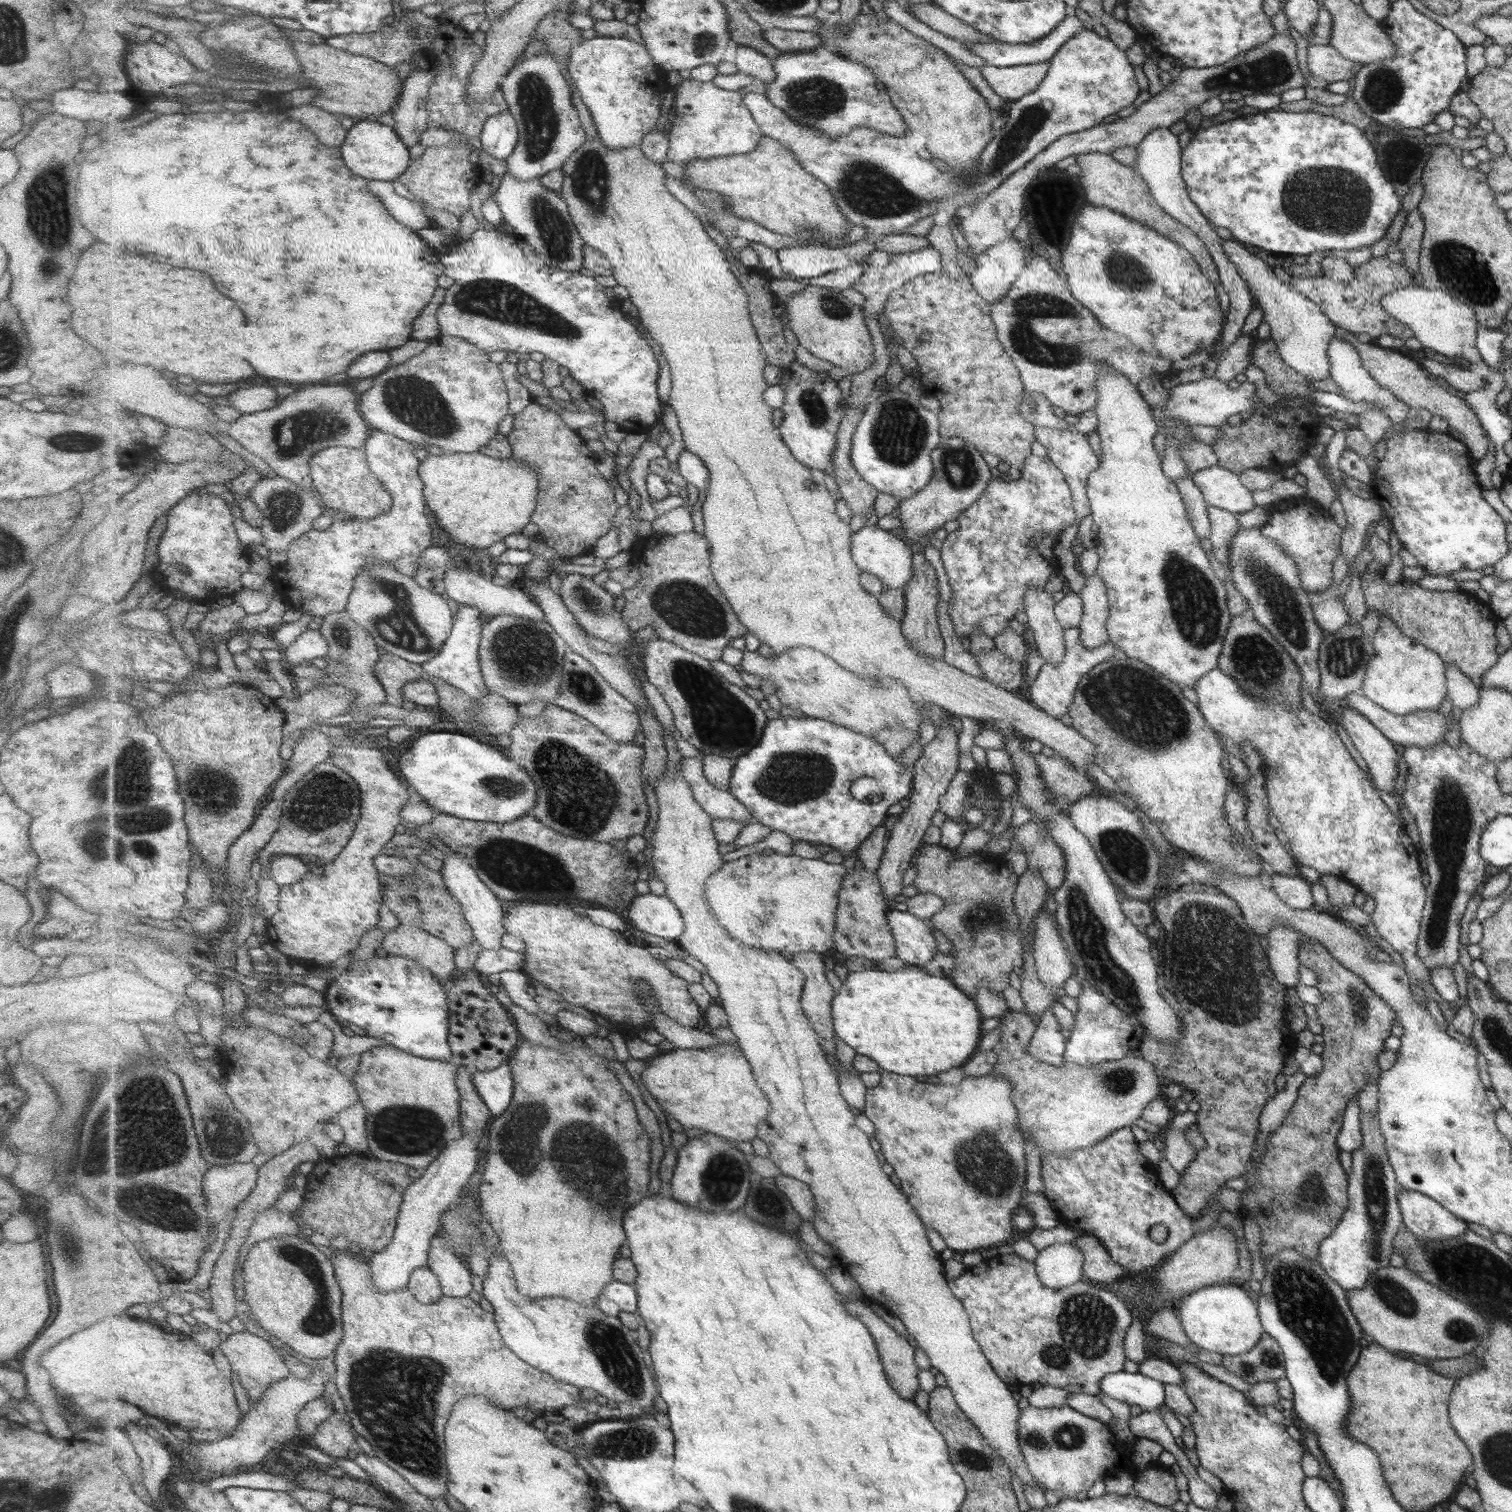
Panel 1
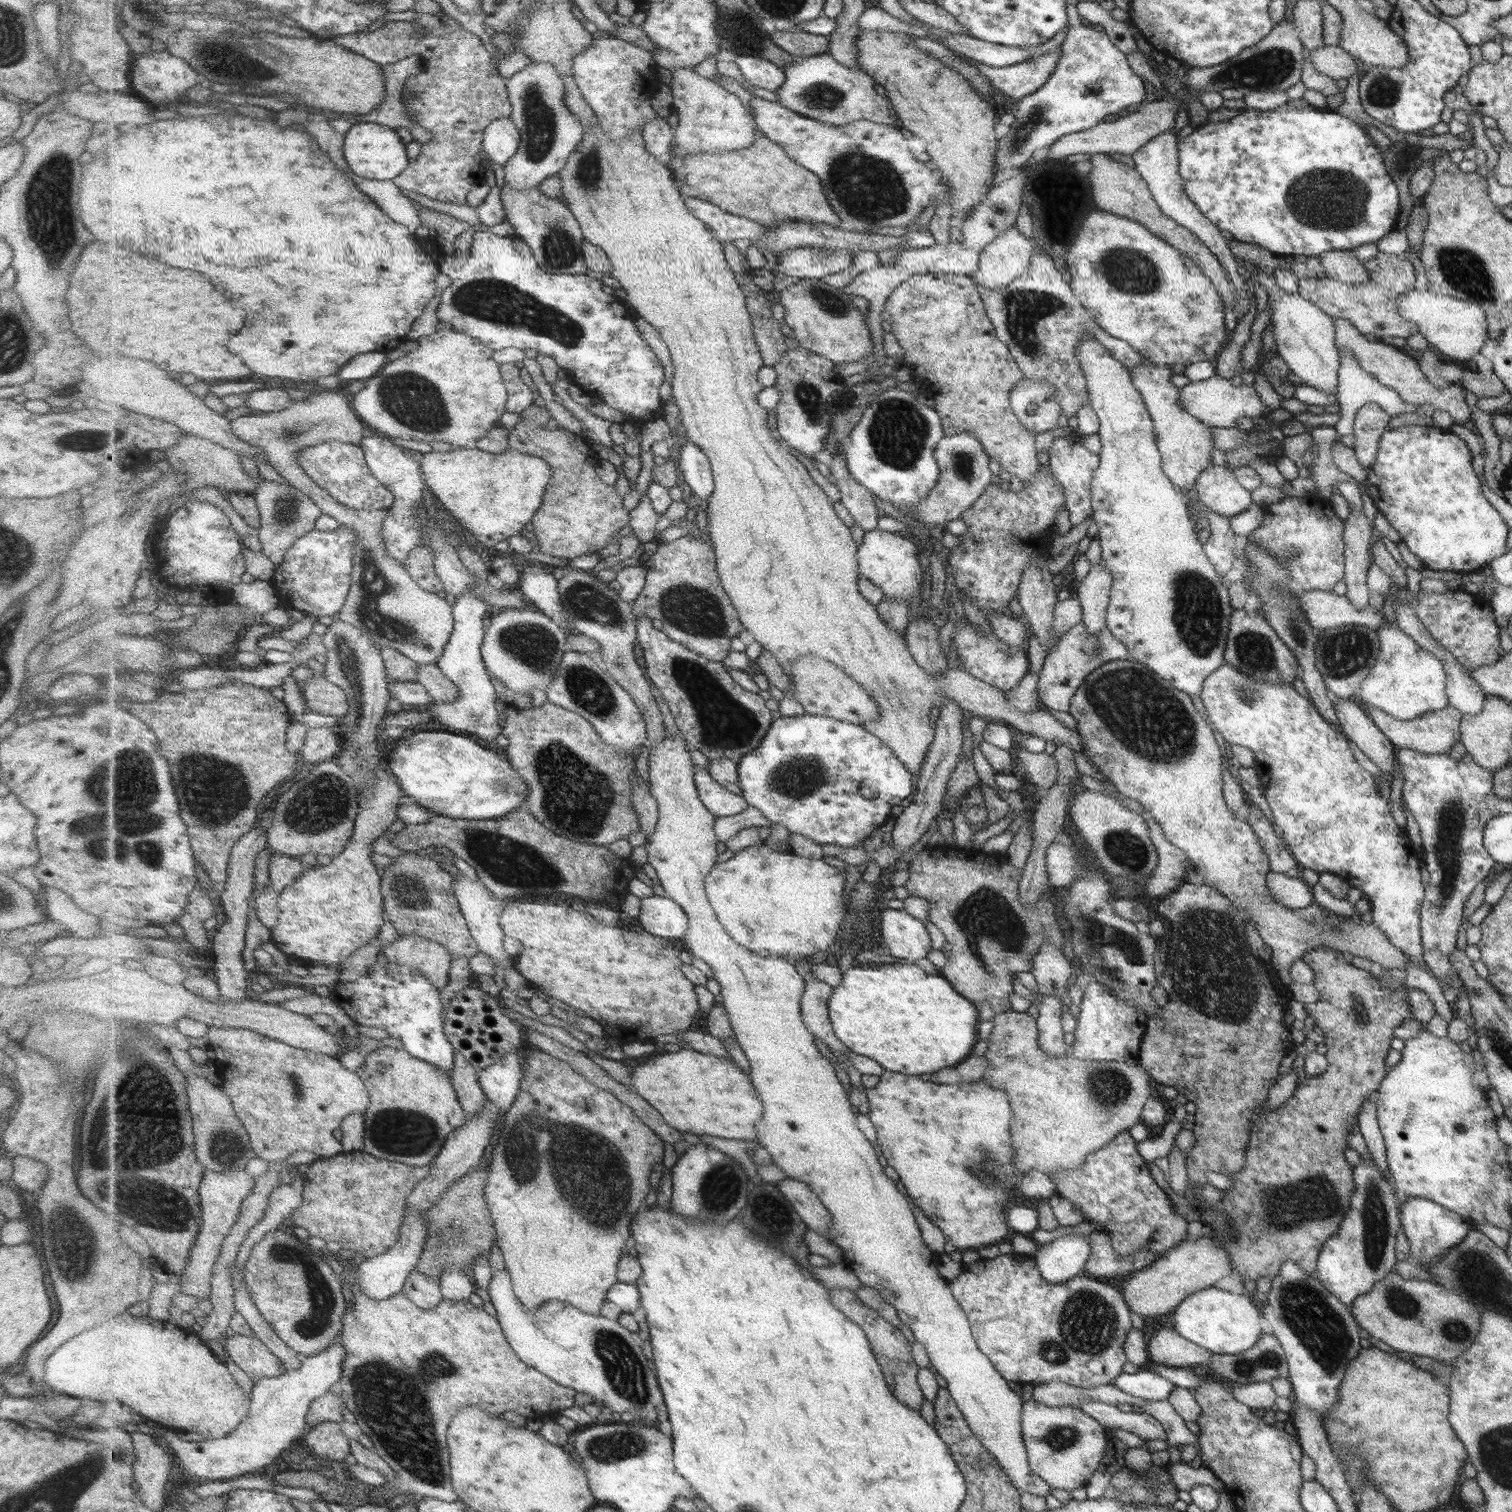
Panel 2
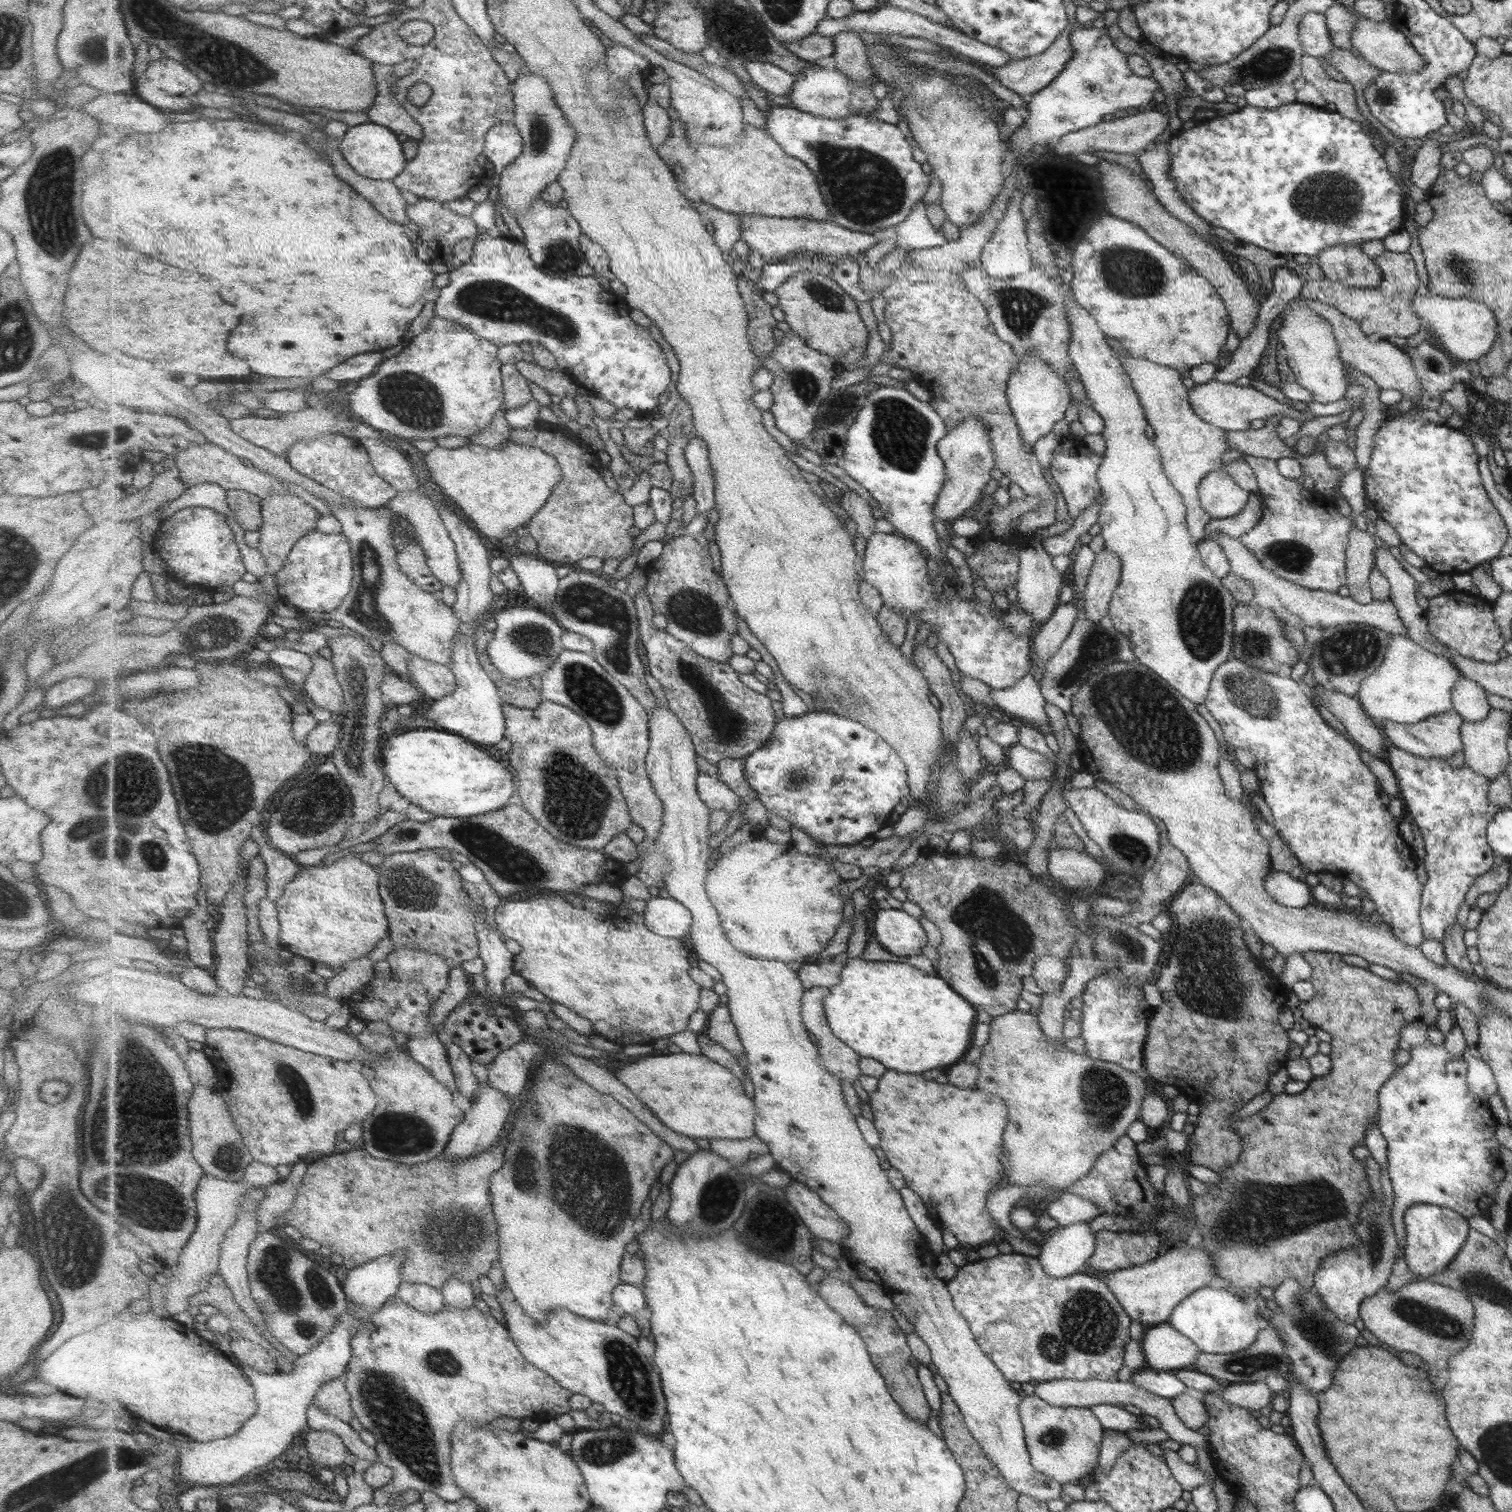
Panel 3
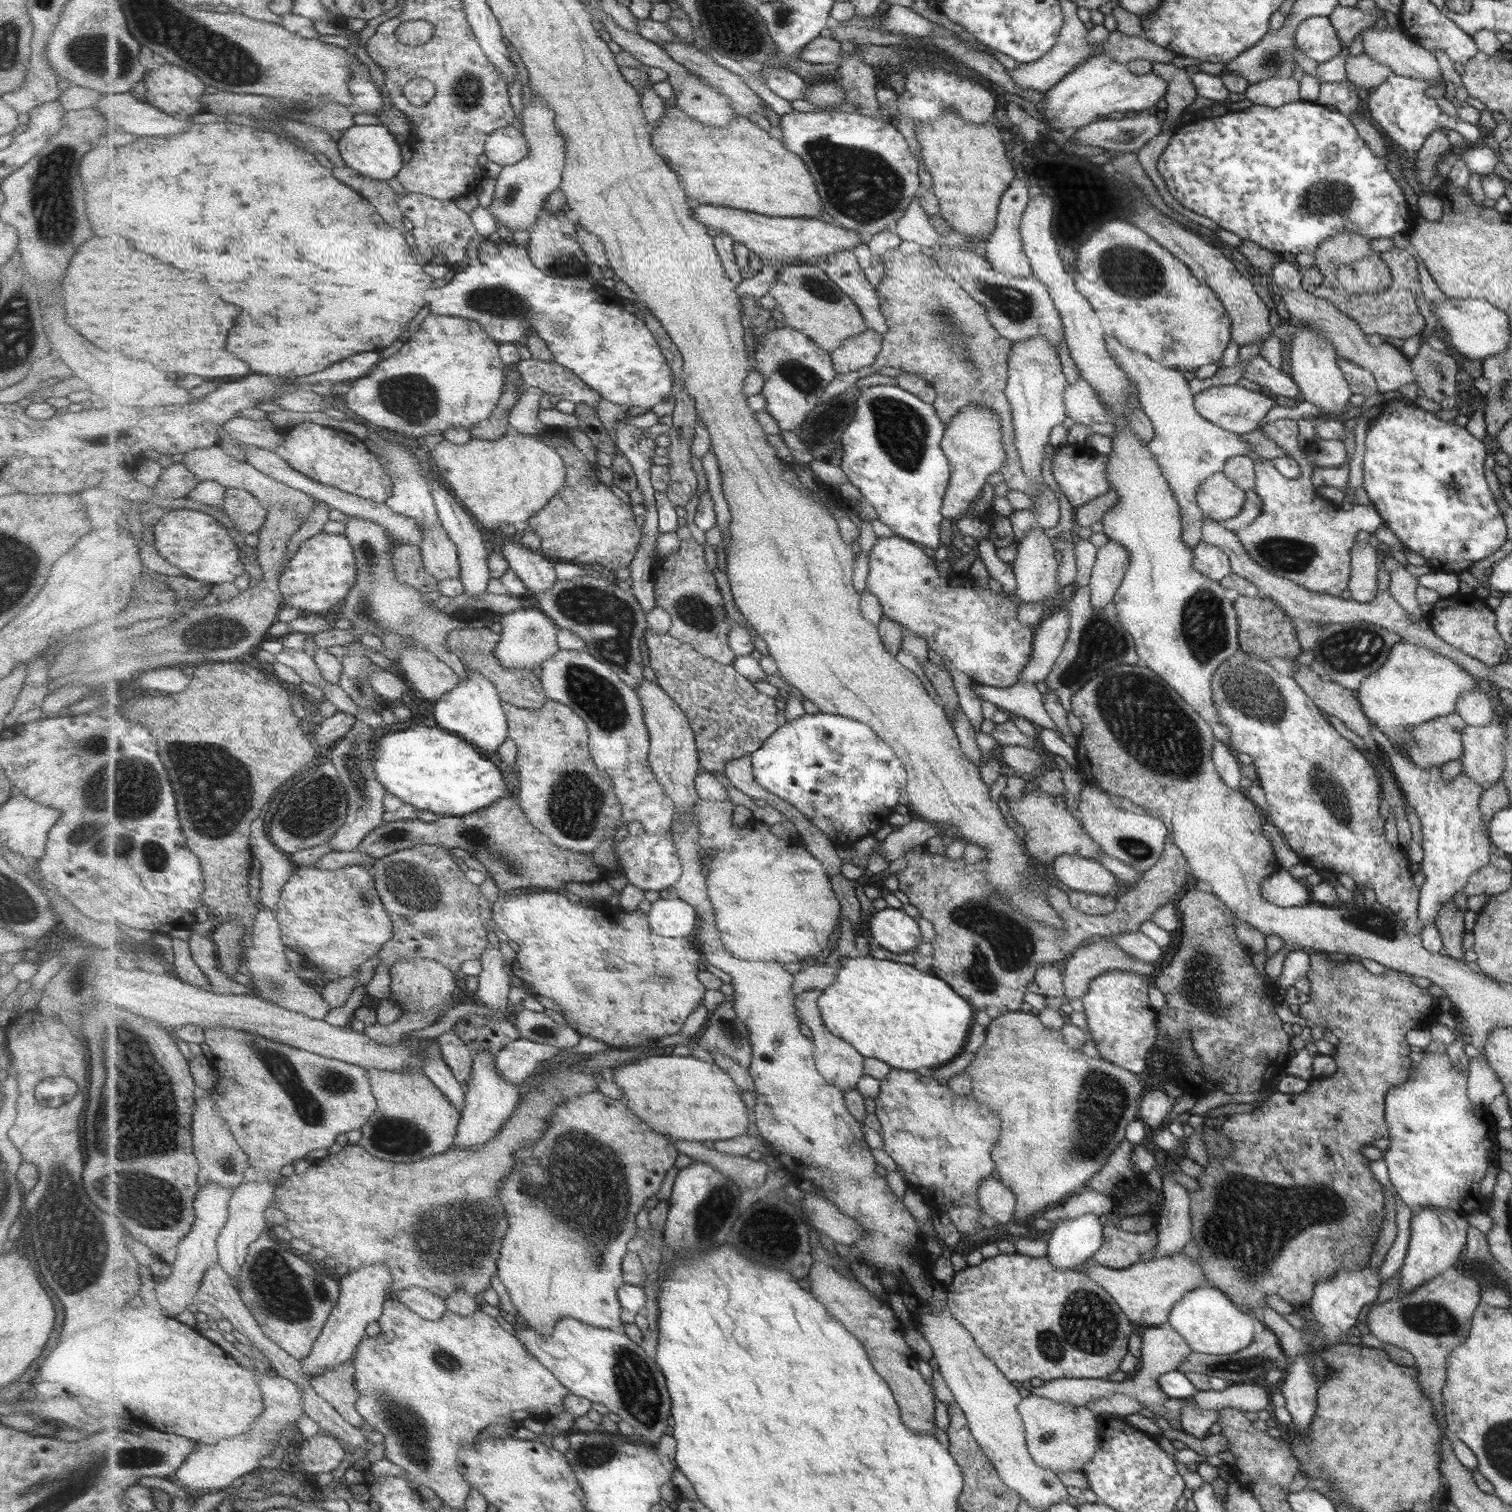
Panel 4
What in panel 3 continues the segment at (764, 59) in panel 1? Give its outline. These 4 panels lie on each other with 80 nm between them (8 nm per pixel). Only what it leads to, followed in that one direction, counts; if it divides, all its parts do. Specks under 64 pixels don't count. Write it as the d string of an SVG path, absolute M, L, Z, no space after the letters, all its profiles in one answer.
M747 61L743 65L752 82L766 92L787 97L794 87L796 76L777 65L763 61Z

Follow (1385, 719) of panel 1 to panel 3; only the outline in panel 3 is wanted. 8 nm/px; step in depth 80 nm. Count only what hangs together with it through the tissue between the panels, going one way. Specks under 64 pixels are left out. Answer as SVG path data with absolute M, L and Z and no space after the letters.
M1452 708L1445 712L1431 715L1416 724L1397 724L1381 722L1383 734L1387 735L1388 743L1393 747L1406 751L1407 754L1413 754L1417 758L1439 758L1448 760L1453 754L1462 750L1460 740L1460 726L1463 724L1461 716Z

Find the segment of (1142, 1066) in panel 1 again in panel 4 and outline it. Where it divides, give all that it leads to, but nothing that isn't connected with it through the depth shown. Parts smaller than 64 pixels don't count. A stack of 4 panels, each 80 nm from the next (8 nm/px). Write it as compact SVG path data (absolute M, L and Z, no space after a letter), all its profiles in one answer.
M1021 1011L1006 1013L990 1019L985 1030L986 1035L983 1044L974 1053L974 1059L969 1062L965 1070L970 1076L971 1092L973 1092L975 1100L988 1106L991 1111L995 1111L999 1115L1000 1121L1003 1122L1003 1126L1000 1124L999 1140L996 1140L990 1152L996 1164L994 1176L1015 1195L1015 1208L1013 1208L1011 1222L1023 1222L1044 1212L1045 1208L1051 1207L1051 1204L1059 1203L1059 1200L1055 1200L1055 1198L1069 1196L1069 1192L1079 1188L1081 1182L1087 1182L1104 1165L1106 1158L1110 1156L1114 1148L1126 1138L1125 1126L1136 1119L1137 1102L1135 1100L1141 1096L1143 1086L1139 1084L1139 1080L1133 1076L1133 1073L1103 1059L1087 1057L1079 1049L1071 1049L1064 1046L1060 1031L1045 1028L1038 1017L1033 1014Z

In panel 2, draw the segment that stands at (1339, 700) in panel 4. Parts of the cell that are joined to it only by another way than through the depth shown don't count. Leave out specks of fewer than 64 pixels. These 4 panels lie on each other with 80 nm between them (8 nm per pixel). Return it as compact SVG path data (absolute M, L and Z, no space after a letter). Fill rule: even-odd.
M1341 700L1334 706L1337 714L1337 723L1343 734L1347 735L1347 739L1365 756L1377 769L1379 777L1379 796L1382 800L1389 801L1391 788L1389 783L1383 779L1385 776L1391 776L1393 770L1393 754L1392 744L1387 742L1386 736L1373 726L1373 722L1369 720L1366 712L1363 712L1353 701ZM1389 746L1391 746L1391 754L1389 754Z

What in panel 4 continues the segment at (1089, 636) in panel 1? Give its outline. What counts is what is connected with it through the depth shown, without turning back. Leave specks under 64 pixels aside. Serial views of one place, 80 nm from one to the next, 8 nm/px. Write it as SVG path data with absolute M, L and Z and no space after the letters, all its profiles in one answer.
M1110 540L1096 550L1088 581L1093 610L1099 610L1113 601L1114 592L1122 582L1127 565L1127 551Z

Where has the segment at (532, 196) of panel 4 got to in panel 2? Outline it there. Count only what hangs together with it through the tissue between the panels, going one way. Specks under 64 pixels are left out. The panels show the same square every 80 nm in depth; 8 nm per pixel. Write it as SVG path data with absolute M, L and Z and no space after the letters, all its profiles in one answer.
M531 62L524 69L517 71L506 82L508 94L513 107L511 120L517 125L521 133L521 144L517 154L512 156L504 166L506 170L506 182L517 190L527 190L537 187L547 180L559 174L567 164L572 153L585 138L585 130L581 126L577 115L566 103L566 82L560 75L558 68L552 62Z

